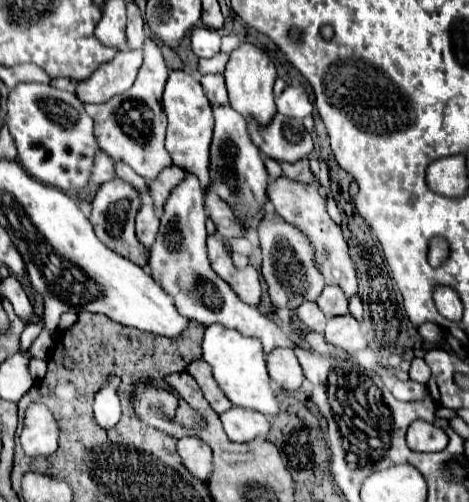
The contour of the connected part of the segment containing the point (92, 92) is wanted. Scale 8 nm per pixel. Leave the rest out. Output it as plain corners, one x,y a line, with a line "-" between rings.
120,50
114,60
102,64
88,80
80,82
76,94
84,104
108,102
134,84
140,66
142,50

